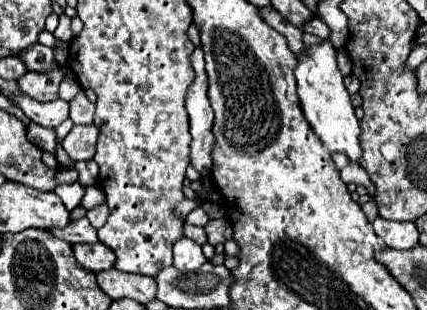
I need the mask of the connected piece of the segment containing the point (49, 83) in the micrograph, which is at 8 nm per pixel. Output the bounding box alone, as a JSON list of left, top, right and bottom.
[18,72,66,102]

